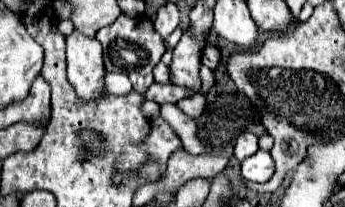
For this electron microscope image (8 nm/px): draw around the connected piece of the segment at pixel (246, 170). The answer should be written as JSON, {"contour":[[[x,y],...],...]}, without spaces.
{"contour":[[[259,149],[255,155],[247,157],[241,163],[241,175],[243,175],[243,179],[253,181],[253,183],[267,183],[273,173],[275,173],[275,161],[263,149]]]}

